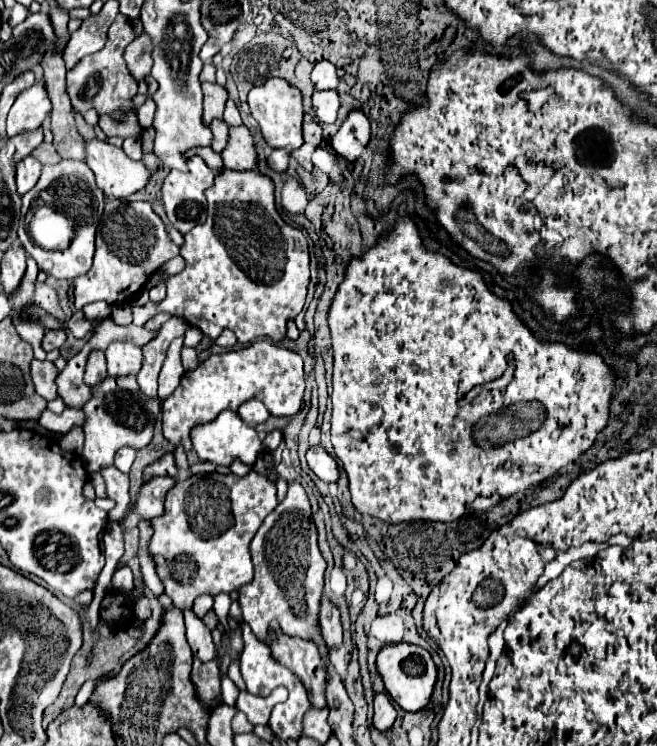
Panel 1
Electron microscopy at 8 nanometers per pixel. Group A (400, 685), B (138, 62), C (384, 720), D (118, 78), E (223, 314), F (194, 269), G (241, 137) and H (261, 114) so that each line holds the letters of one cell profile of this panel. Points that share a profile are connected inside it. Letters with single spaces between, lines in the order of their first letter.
A
B
C
D
E F
G
H

